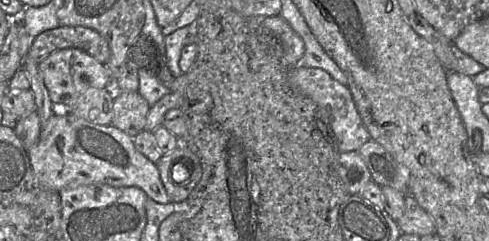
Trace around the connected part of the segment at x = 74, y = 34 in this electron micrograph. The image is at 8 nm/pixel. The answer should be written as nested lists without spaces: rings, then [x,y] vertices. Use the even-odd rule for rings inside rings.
[[[59,26],[40,33],[33,39],[28,56],[40,64],[50,53],[65,48],[81,49],[103,64],[110,58],[107,39],[83,26]]]

